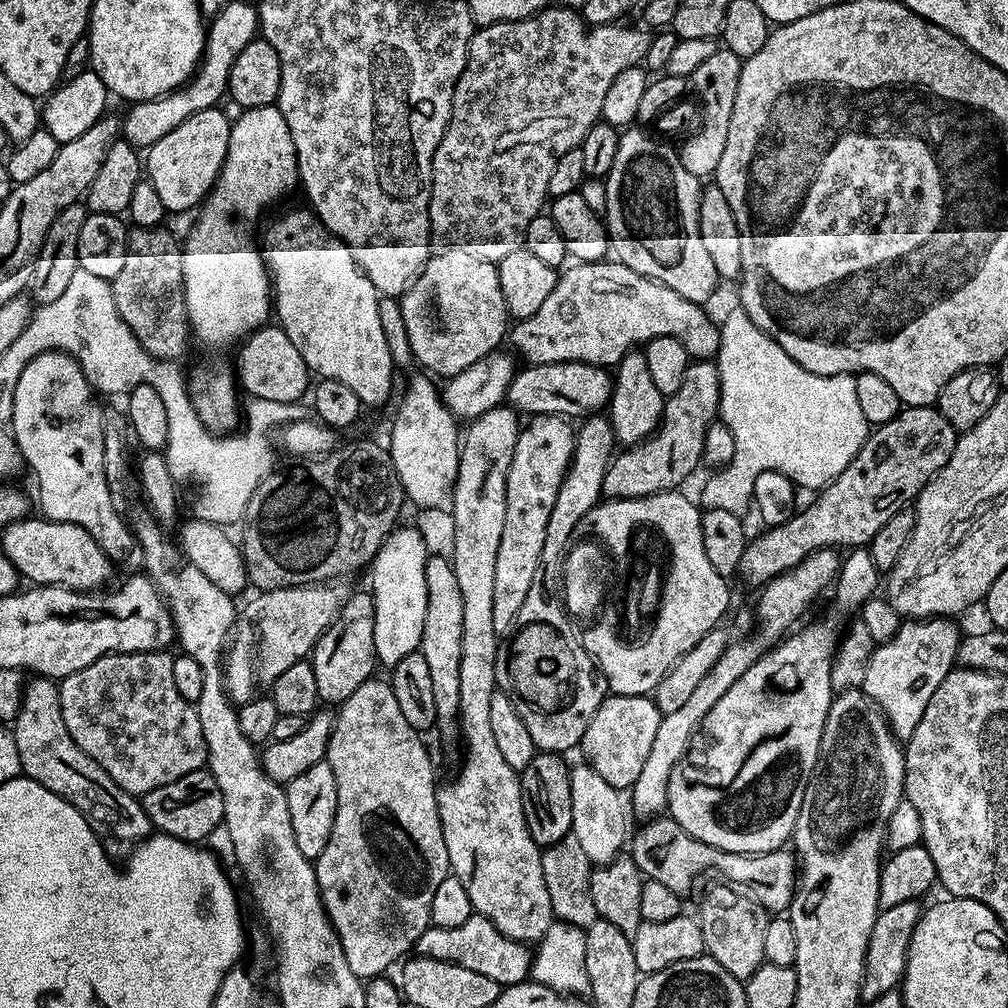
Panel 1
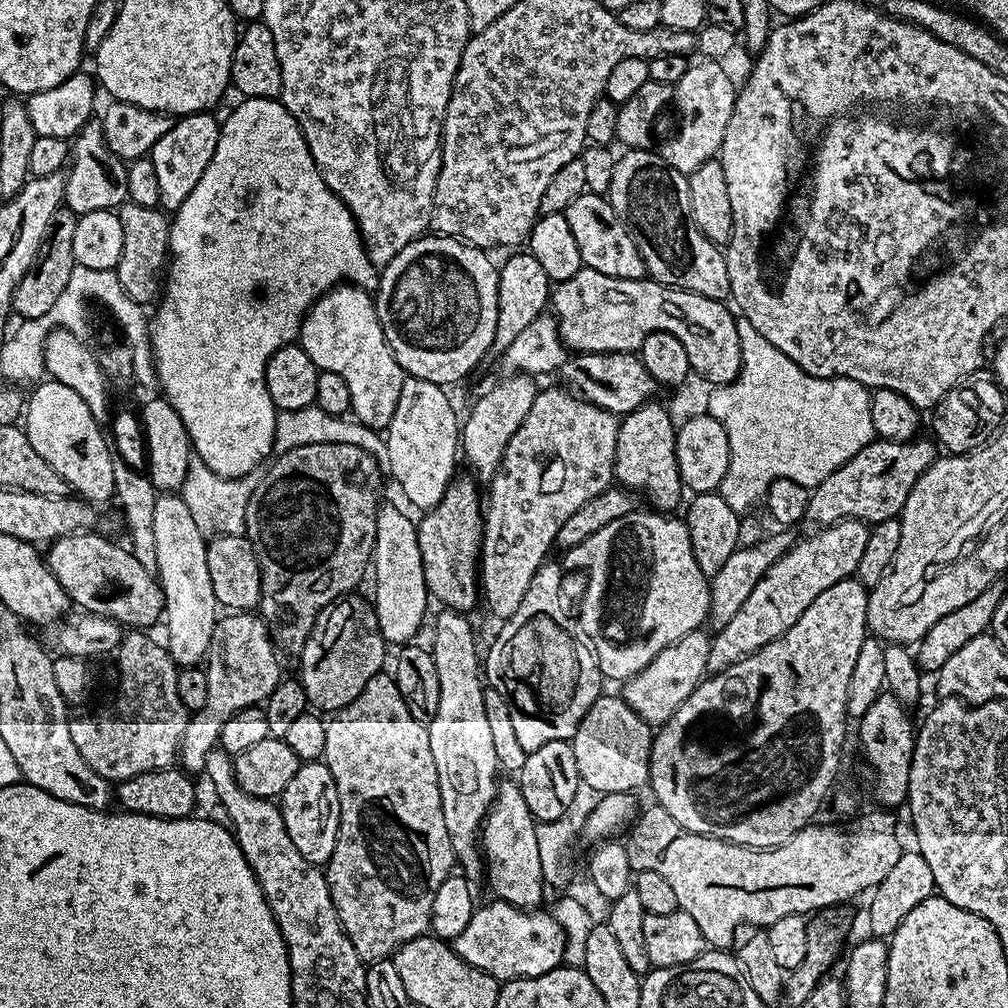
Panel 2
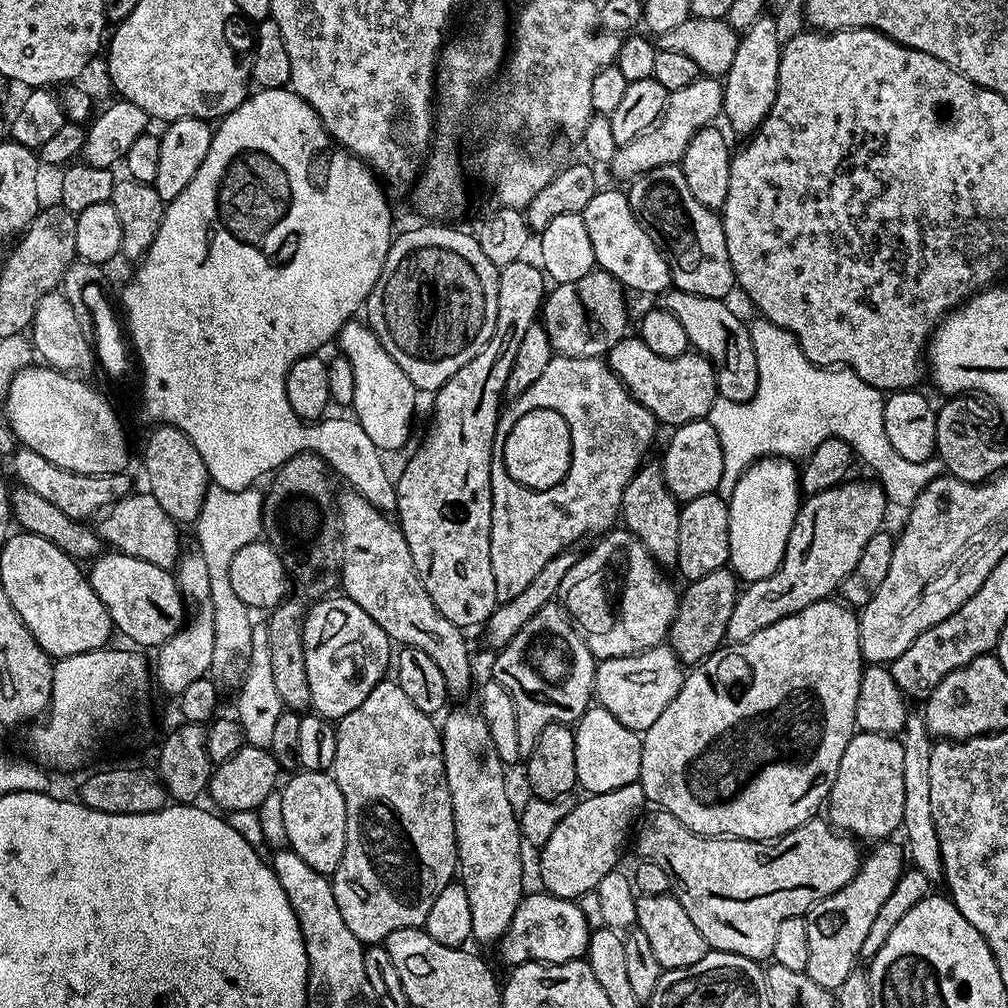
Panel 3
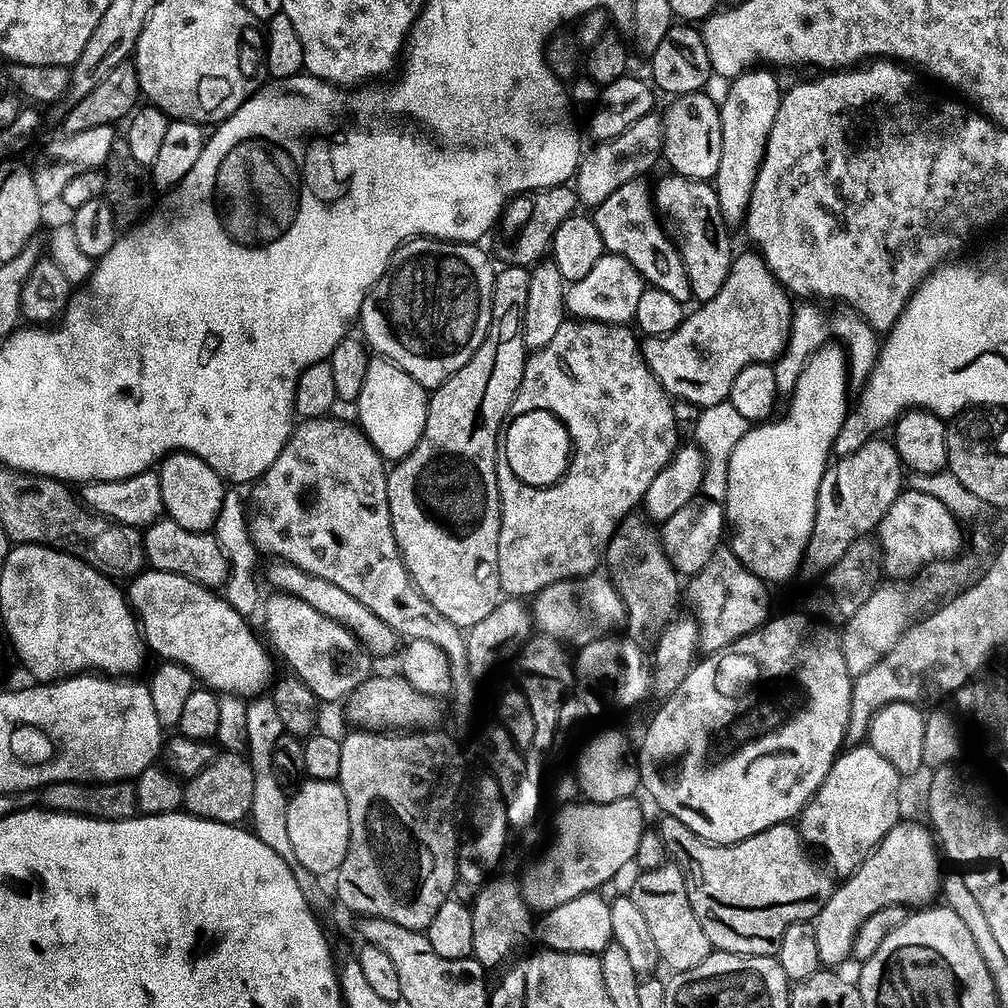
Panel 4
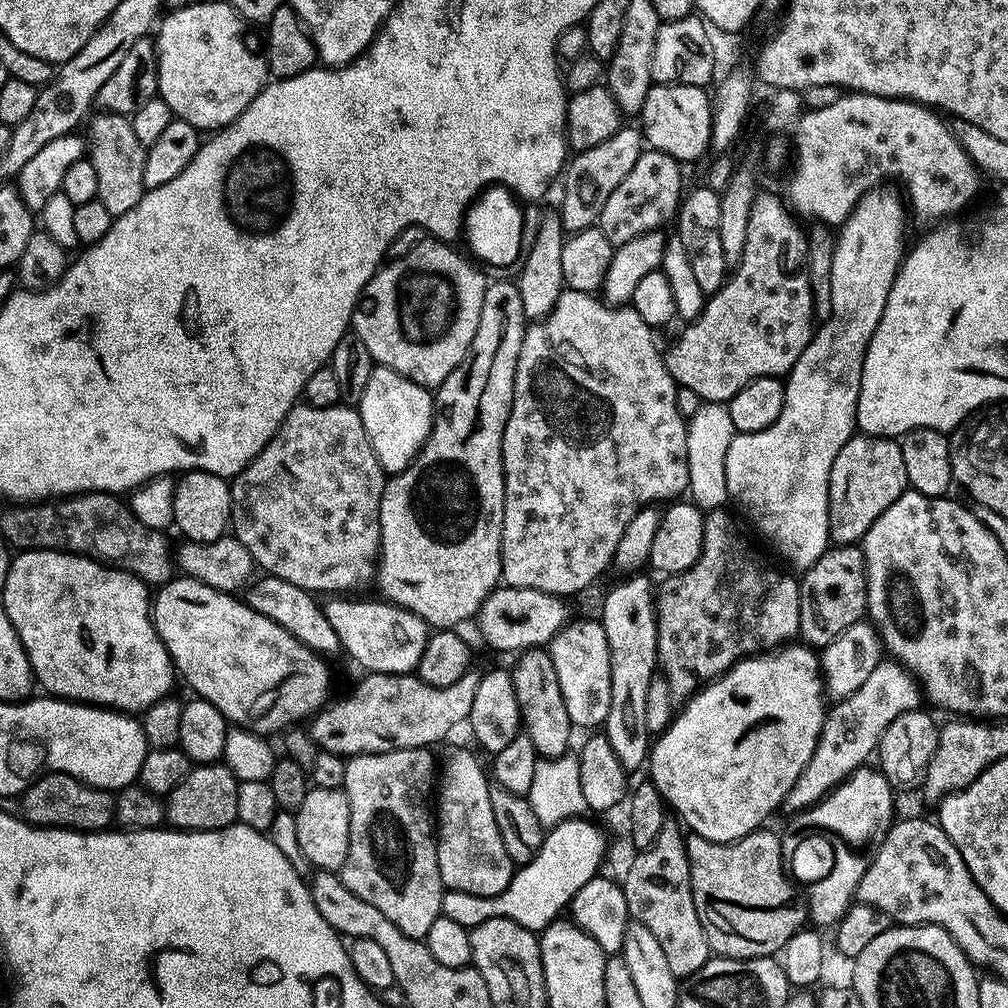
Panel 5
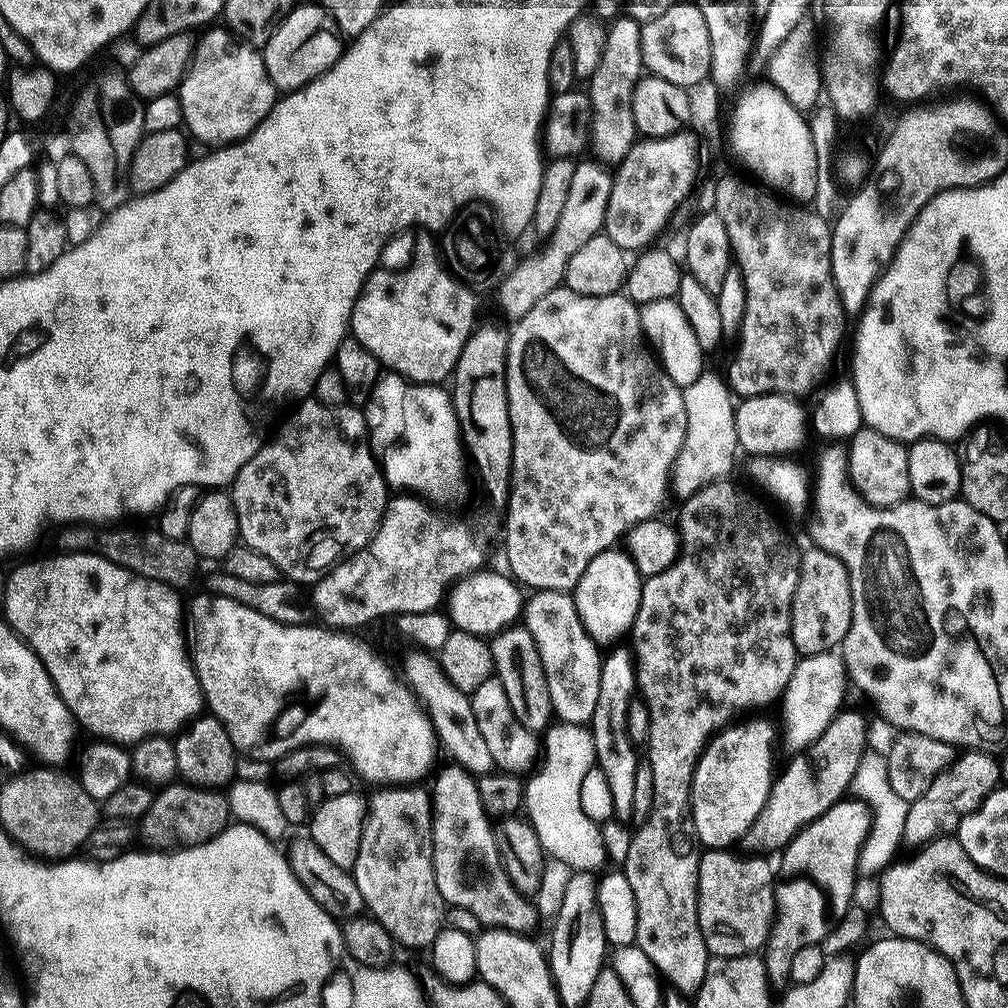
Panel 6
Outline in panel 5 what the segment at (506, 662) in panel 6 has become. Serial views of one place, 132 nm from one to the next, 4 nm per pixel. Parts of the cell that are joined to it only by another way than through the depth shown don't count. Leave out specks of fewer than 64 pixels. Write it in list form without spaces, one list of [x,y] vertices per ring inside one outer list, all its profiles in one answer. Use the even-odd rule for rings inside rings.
[[[543,647],[525,648],[515,657],[516,665],[511,665],[514,694],[518,698],[520,707],[520,722],[522,730],[534,742],[537,757],[553,760],[556,756],[563,756],[569,751],[568,743],[572,740],[574,725],[570,722],[570,714],[566,714],[566,698],[562,698],[562,686],[558,686],[558,674],[554,674],[554,662],[549,658]]]

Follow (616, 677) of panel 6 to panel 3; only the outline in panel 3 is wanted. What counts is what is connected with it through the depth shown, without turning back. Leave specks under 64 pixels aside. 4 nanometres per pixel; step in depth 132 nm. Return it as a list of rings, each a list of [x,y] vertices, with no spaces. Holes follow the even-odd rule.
[[[645,463],[630,478],[626,490],[622,494],[619,519],[623,527],[635,534],[638,542],[646,546],[646,550],[657,565],[675,565],[678,558],[678,518],[681,505],[670,494],[664,481],[664,470],[659,463]]]

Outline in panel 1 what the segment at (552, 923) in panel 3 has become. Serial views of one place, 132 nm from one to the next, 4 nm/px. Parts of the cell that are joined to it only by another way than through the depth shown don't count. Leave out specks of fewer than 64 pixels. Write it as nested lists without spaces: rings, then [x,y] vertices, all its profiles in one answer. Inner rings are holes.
[[[472,915],[462,922],[462,926],[437,928],[430,926],[418,938],[414,949],[415,955],[434,958],[474,970],[474,974],[486,974],[495,984],[507,986],[523,984],[532,971],[533,953],[529,945],[519,944],[517,940],[506,938],[484,916]]]

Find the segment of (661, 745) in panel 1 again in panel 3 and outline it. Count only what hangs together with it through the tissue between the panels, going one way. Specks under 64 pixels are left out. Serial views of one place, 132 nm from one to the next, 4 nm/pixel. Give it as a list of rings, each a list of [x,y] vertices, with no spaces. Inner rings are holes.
[[[871,479],[851,480],[822,490],[801,503],[778,570],[770,578],[748,584],[745,592],[743,589],[737,595],[734,614],[730,614],[728,623],[727,639],[731,643],[754,638],[758,630],[766,630],[766,626],[774,626],[774,622],[798,614],[814,602],[829,599],[839,589],[842,578],[858,566],[866,542],[881,531],[880,523],[890,511],[890,505],[879,483]]]

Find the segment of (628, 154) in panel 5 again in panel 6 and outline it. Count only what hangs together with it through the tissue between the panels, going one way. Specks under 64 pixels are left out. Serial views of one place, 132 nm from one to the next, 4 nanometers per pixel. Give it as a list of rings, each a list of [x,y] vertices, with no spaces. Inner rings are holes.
[[[581,159],[577,163],[574,180],[570,182],[570,198],[566,198],[562,218],[558,218],[558,226],[547,239],[548,246],[544,253],[541,256],[525,255],[514,270],[514,274],[510,274],[510,278],[499,281],[500,304],[512,315],[512,318],[525,316],[534,306],[534,302],[538,302],[538,298],[550,294],[550,290],[561,287],[570,258],[574,258],[575,252],[586,242],[590,242],[590,238],[601,235],[612,189],[613,173],[607,172],[604,169],[607,167],[603,163],[588,159]]]

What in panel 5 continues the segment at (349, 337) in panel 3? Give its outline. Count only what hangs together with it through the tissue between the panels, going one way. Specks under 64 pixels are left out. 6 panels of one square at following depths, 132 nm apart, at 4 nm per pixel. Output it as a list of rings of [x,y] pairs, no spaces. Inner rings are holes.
[[[376,366],[370,374],[370,382],[366,382],[366,394],[362,394],[358,411],[378,462],[385,473],[395,474],[408,468],[427,442],[432,432],[434,396],[424,385],[407,380],[393,368]]]

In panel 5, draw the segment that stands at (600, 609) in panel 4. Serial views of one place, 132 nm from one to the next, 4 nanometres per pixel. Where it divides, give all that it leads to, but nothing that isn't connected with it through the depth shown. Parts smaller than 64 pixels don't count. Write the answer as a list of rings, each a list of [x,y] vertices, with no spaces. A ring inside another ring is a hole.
[[[498,586],[482,602],[478,613],[480,632],[492,648],[500,652],[519,654],[525,648],[538,648],[552,643],[553,638],[569,623],[568,608],[561,597],[542,590]]]

